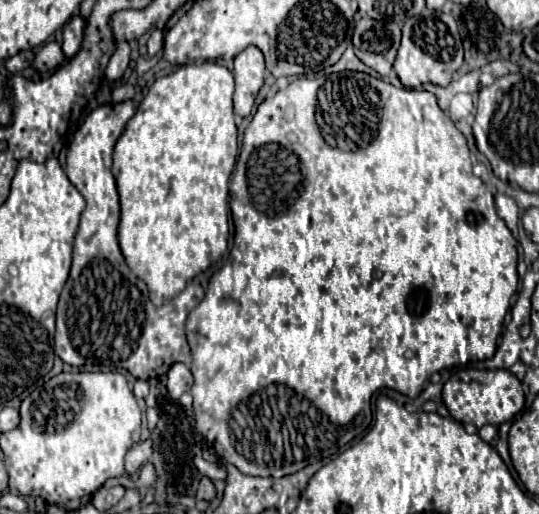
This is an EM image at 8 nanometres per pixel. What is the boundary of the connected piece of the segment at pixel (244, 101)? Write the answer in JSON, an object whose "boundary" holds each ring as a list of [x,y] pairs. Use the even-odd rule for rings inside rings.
{"boundary":[[[248,46],[234,58],[234,114],[250,114],[256,94],[264,84],[264,70],[264,56],[256,46]]]}

